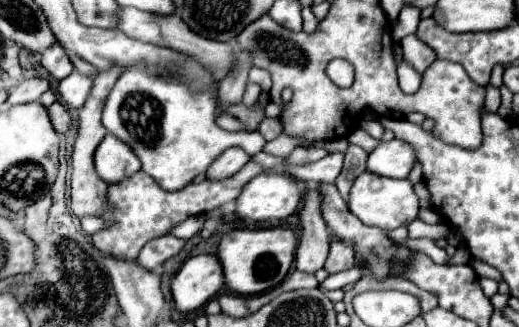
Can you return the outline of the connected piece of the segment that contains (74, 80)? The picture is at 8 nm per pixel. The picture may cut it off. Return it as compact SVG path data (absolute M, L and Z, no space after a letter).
M79 72L69 74L57 86L59 98L69 108L81 108L85 98L87 98L87 94L89 94L89 90L91 90L91 78L89 76L81 76Z

